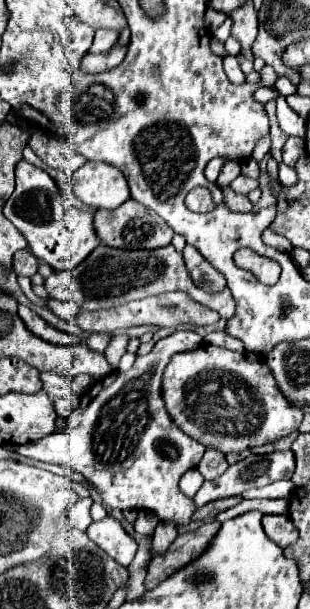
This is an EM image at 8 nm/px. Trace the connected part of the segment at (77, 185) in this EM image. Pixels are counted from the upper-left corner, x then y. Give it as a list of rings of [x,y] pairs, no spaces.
[[[86,161],[72,175],[72,187],[74,195],[94,209],[116,209],[130,199],[122,171],[100,161]]]

